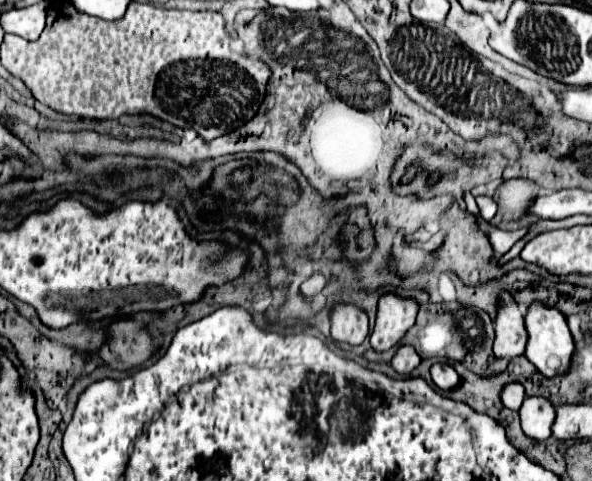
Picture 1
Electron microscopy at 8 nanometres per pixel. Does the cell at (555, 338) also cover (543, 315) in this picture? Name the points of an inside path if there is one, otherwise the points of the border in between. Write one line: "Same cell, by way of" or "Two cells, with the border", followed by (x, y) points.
Same cell, by way of (556, 324)

